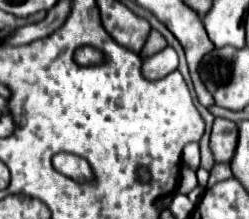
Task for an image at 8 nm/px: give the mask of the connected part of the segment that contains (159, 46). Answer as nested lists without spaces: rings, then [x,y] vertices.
[[[152,30],[150,36],[148,36],[148,42],[146,42],[146,46],[144,46],[144,50],[140,52],[140,56],[142,56],[142,58],[148,58],[148,56],[158,54],[158,52],[164,50],[164,48],[166,48],[166,40],[164,40],[164,36],[162,36],[160,32]]]

